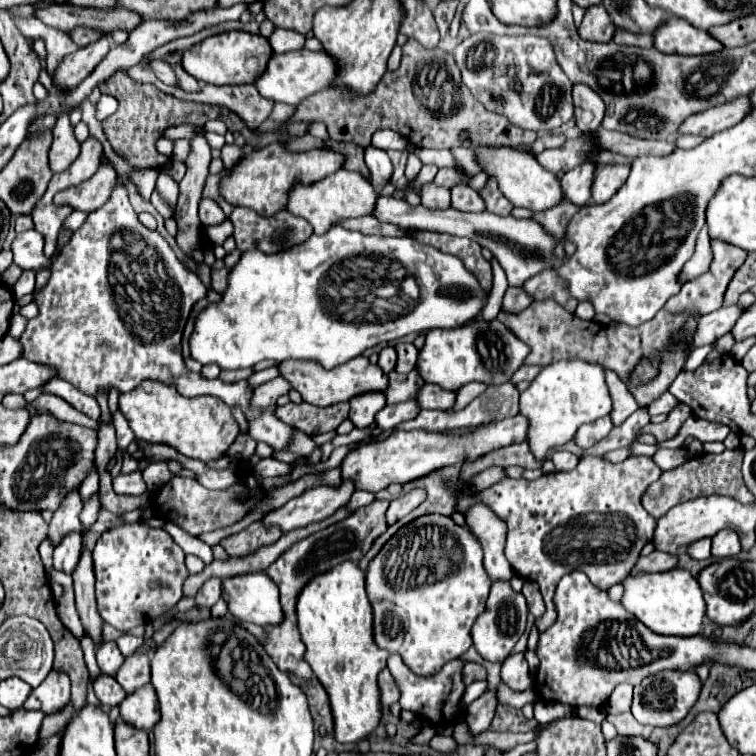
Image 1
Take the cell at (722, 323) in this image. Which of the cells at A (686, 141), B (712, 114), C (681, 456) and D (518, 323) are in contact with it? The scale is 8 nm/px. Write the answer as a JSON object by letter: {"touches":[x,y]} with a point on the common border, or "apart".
{"A":"apart","B":"apart","C":"apart","D":{"touches":[694,333]}}

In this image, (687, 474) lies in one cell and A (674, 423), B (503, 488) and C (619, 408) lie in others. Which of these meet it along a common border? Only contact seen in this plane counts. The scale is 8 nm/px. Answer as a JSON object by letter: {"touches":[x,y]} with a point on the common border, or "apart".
{"A":"apart","B":{"touches":[641,496]},"C":"apart"}

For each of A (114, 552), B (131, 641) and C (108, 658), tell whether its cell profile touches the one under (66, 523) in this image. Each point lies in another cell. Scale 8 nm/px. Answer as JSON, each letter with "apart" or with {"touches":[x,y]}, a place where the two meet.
{"A":"apart","B":"apart","C":"apart"}

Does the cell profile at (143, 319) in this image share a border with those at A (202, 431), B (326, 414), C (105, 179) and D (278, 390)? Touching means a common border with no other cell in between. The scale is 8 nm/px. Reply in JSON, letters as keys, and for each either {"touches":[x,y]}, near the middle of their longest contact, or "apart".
{"A":{"touches":[178,392]},"B":{"touches":[290,425]},"C":{"touches":[107,200]},"D":{"touches":[259,406]}}

